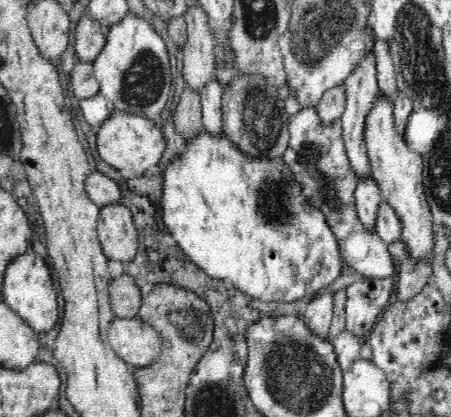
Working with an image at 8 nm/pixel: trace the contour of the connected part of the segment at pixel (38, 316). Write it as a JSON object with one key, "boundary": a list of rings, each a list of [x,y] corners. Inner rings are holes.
{"boundary":[[[29,249],[22,257],[16,257],[7,266],[3,282],[3,298],[6,303],[18,316],[25,320],[38,335],[50,332],[60,318],[58,310],[58,291],[54,287],[50,268],[38,253]]]}

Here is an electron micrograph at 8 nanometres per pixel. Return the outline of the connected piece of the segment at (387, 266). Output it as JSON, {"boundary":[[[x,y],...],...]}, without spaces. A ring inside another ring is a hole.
{"boundary":[[[315,107],[299,110],[288,118],[289,144],[282,159],[293,178],[302,187],[310,206],[320,210],[336,237],[341,258],[361,275],[370,278],[393,277],[396,269],[388,245],[378,233],[368,230],[360,221],[354,193],[356,173],[349,162],[343,139],[341,121],[324,123]]]}

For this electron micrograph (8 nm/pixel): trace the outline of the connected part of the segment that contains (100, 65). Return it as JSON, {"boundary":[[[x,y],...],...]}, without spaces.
{"boundary":[[[131,11],[105,32],[105,46],[92,62],[94,76],[99,83],[99,93],[112,101],[118,110],[158,120],[170,98],[170,87],[174,82],[164,40],[146,19]]]}

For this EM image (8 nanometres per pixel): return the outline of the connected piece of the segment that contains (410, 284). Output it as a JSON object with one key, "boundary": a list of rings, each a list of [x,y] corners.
{"boundary":[[[405,258],[400,264],[398,282],[396,282],[397,301],[410,301],[426,285],[432,283],[433,267],[430,264],[417,264],[417,261]]]}

